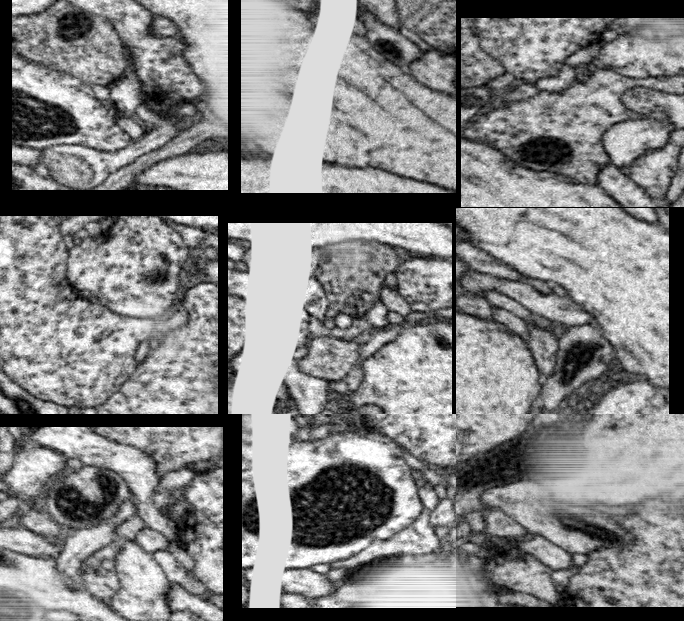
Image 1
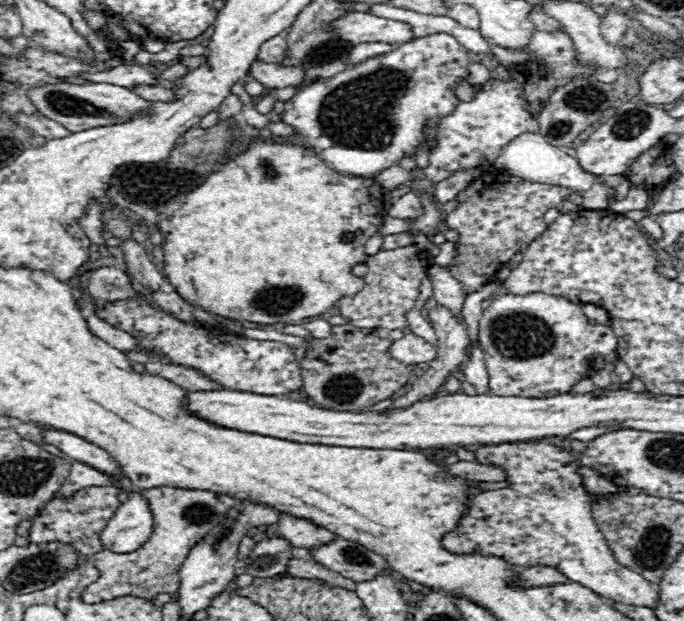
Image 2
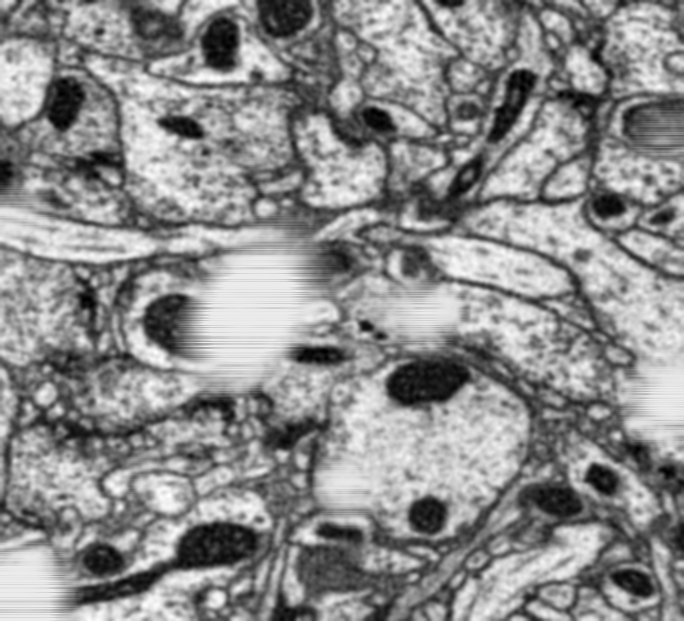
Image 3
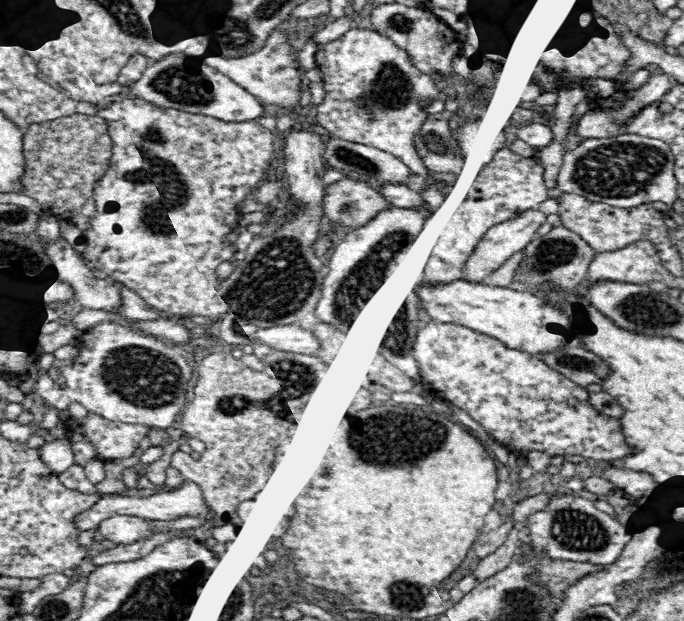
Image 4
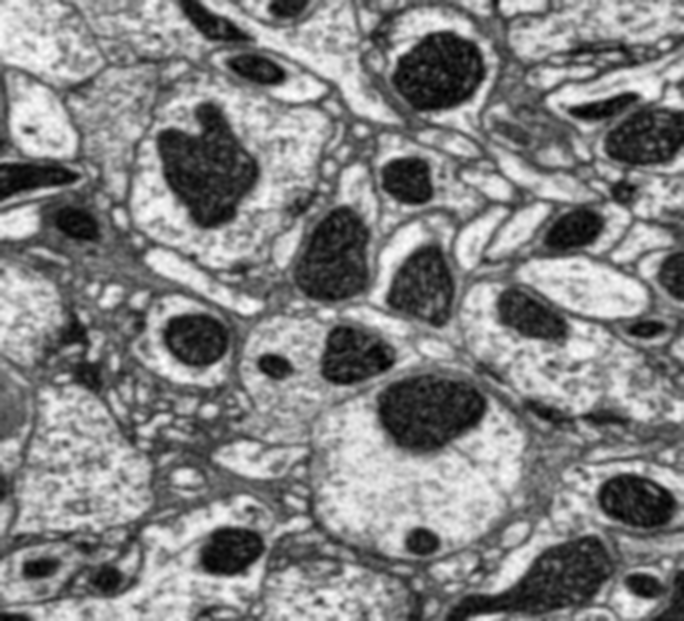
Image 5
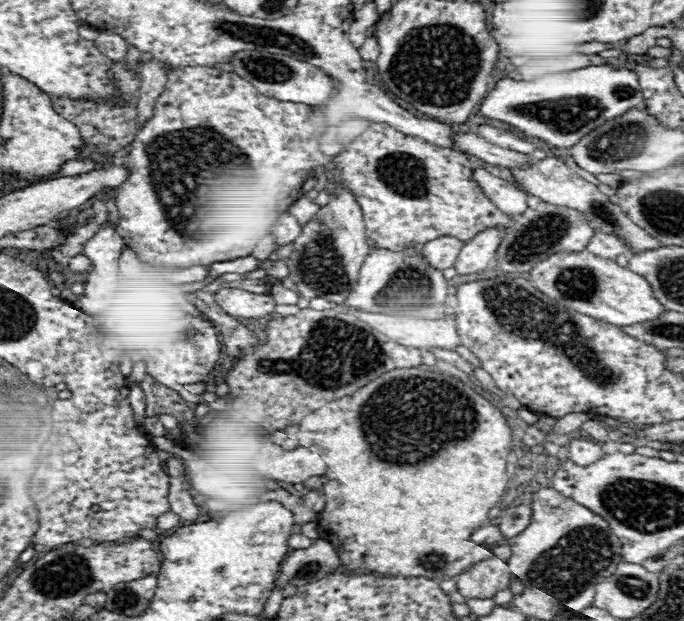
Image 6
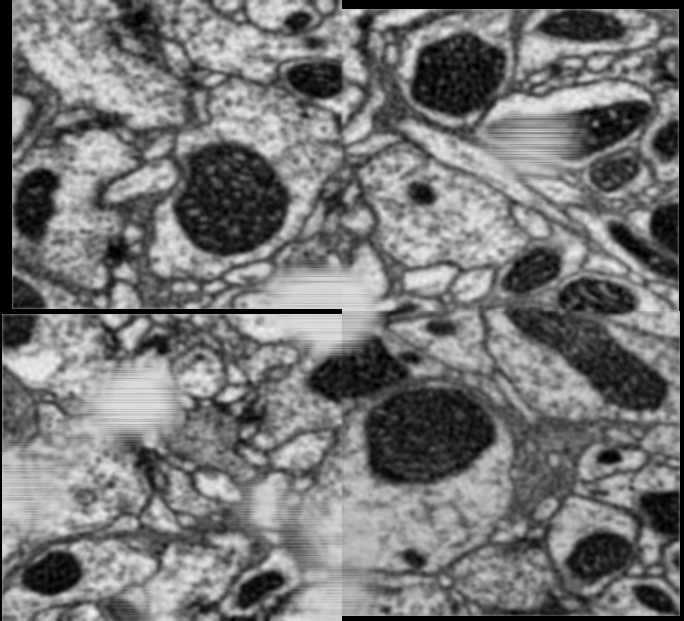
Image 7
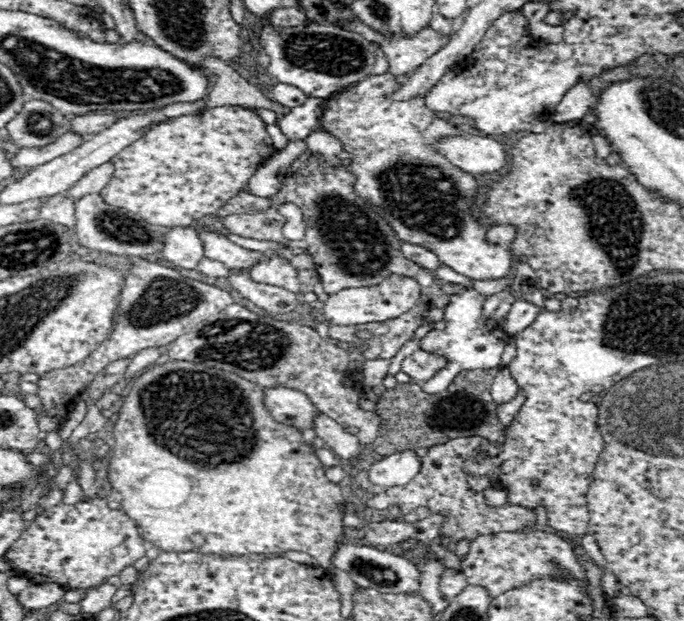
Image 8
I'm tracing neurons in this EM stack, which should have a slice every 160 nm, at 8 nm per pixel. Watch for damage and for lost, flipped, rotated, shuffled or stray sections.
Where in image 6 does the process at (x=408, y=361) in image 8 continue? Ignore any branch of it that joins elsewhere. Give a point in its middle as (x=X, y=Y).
(x=183, y=348)

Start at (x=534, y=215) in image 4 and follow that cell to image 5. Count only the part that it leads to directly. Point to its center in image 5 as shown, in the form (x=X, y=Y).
(x=522, y=228)

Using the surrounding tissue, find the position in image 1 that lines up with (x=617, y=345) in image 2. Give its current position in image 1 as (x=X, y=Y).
(x=74, y=265)

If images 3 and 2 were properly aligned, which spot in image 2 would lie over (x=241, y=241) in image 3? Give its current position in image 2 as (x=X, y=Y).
(x=466, y=418)

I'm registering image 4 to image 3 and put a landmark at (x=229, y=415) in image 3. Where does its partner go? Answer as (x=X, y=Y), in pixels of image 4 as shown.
(x=179, y=460)

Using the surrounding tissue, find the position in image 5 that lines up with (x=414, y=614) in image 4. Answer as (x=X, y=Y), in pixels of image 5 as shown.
(x=432, y=548)

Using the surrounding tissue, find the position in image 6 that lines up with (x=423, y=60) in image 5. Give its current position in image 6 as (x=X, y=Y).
(x=408, y=53)

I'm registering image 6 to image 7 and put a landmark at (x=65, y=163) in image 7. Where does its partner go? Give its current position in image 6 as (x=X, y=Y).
(x=38, y=158)

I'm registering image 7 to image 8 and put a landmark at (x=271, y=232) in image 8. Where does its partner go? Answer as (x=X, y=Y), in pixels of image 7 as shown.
(x=367, y=271)

